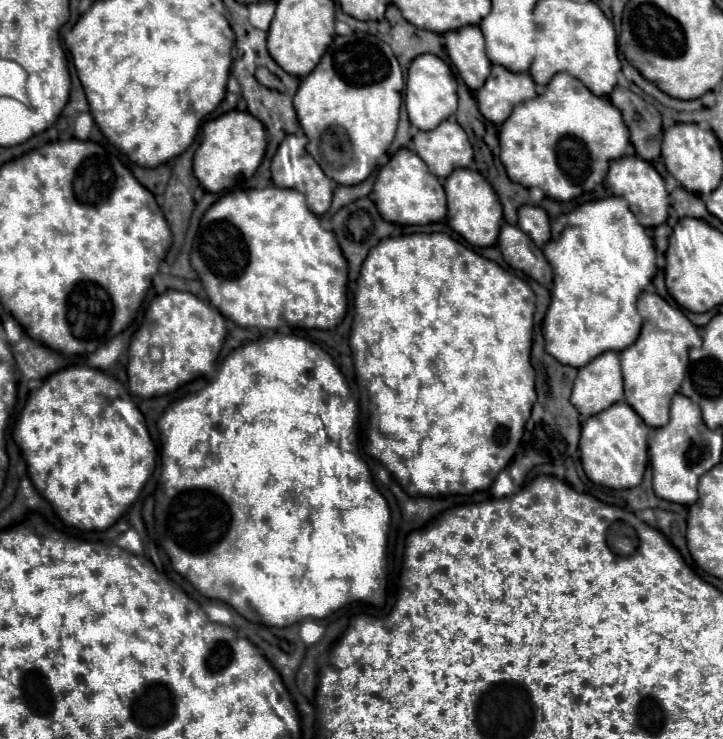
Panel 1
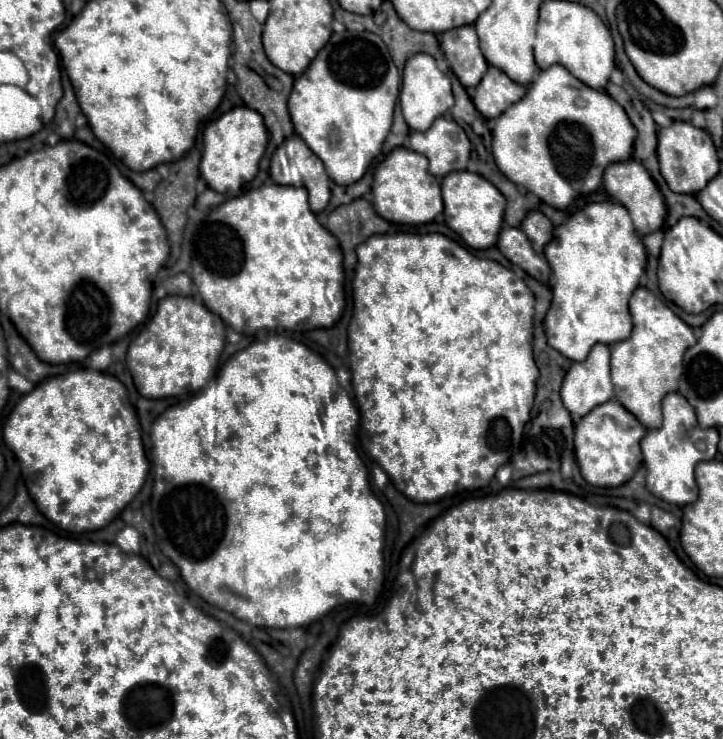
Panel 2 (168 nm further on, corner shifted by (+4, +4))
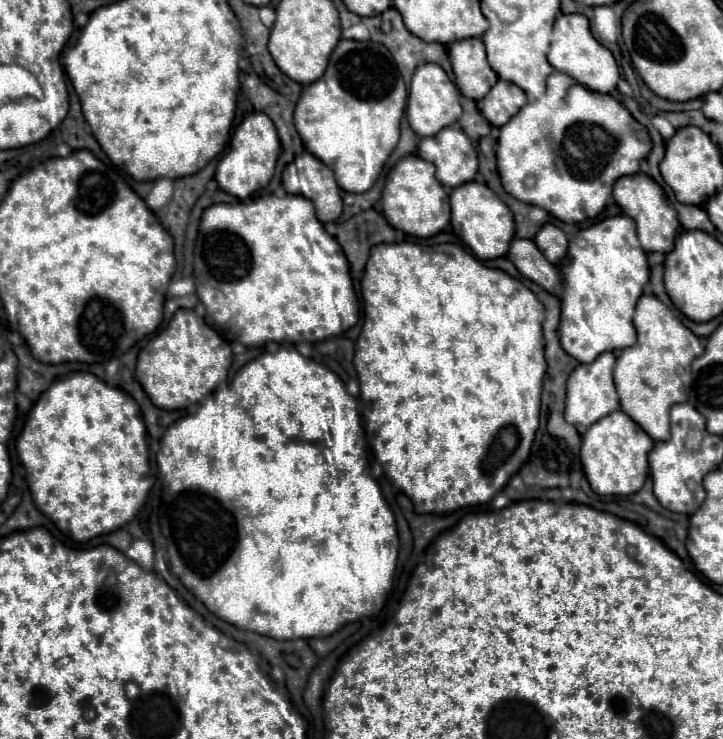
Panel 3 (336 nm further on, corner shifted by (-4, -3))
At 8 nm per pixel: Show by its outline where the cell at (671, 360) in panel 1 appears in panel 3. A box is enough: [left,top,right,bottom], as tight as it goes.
[614,295,704,441]

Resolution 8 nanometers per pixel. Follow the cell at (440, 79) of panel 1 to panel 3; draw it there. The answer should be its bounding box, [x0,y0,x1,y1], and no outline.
[406,63,462,135]

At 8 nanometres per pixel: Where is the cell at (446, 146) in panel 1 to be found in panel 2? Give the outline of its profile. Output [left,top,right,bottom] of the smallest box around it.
[410,118,470,178]

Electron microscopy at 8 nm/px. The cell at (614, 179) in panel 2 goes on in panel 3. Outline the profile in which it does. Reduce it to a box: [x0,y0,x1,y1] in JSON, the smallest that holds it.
[612,173,678,253]

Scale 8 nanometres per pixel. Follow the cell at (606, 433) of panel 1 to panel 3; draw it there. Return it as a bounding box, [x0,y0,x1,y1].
[582,411,654,495]

